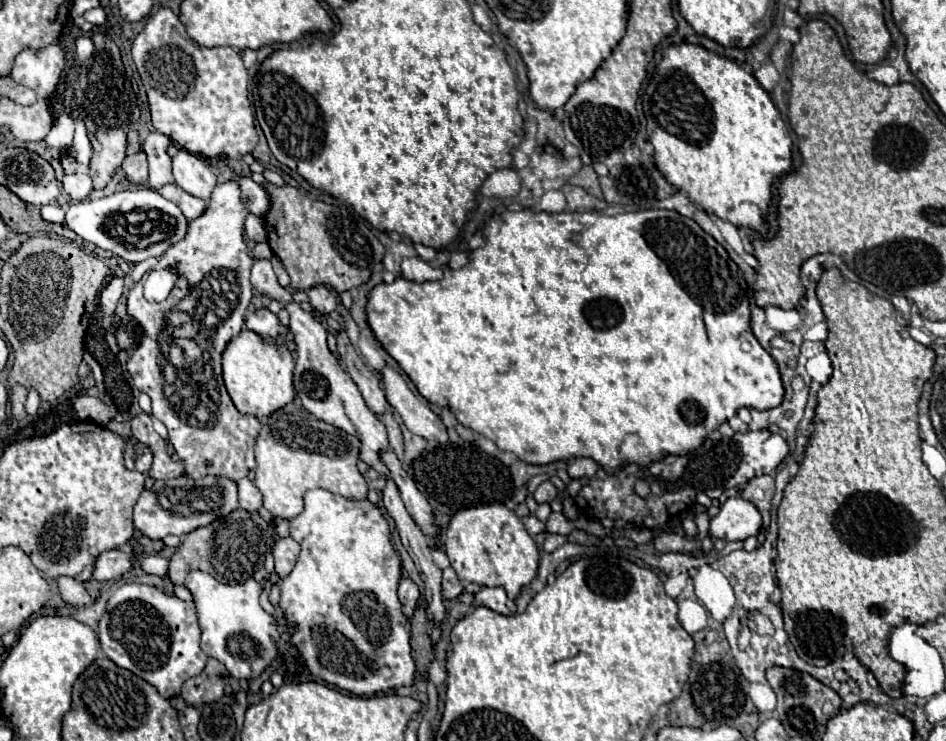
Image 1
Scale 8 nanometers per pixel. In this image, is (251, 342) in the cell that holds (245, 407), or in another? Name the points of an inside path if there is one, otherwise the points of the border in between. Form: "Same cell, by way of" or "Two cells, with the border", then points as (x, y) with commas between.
Same cell, by way of (243, 405)

